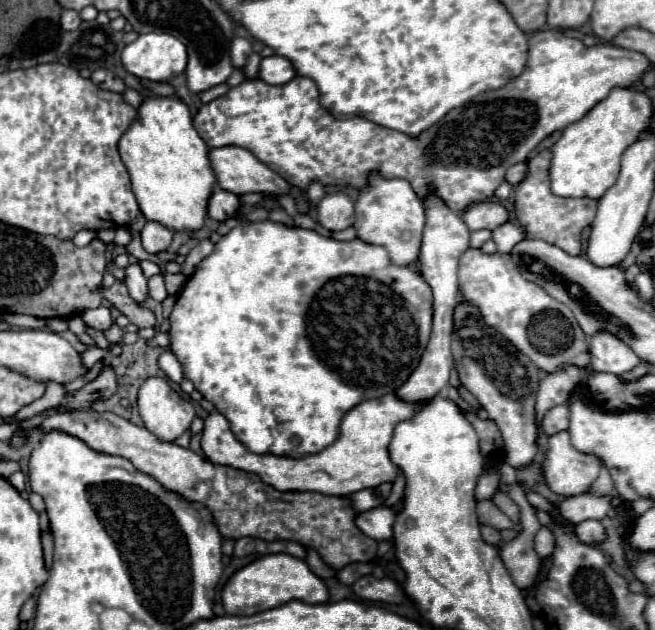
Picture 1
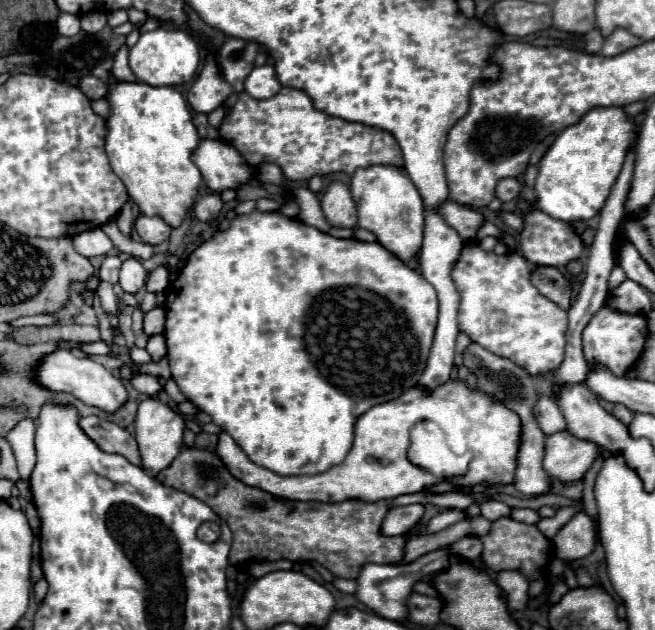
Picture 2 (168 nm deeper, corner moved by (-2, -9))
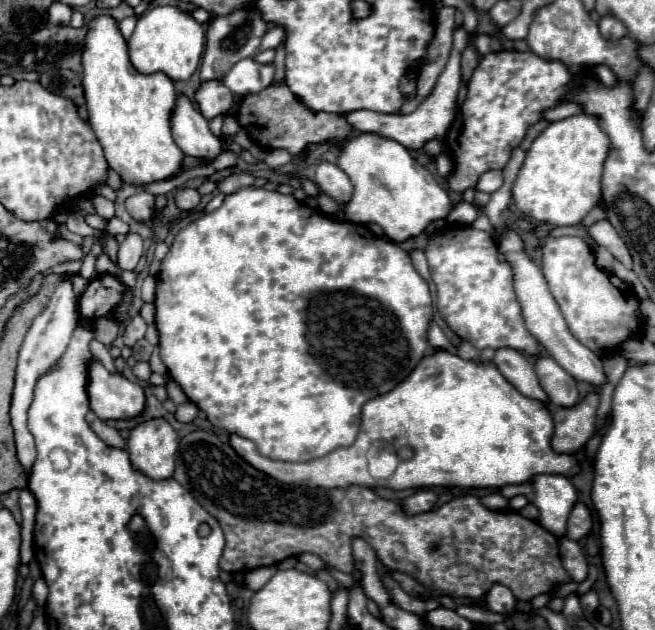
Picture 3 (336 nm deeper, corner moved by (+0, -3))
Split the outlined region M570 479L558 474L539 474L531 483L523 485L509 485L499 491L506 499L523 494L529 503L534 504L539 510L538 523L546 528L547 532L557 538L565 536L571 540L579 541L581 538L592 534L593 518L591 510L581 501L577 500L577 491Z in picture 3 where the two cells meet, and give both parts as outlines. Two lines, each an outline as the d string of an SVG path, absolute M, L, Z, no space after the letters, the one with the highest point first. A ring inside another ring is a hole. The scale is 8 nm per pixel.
M539 474L531 483L509 485L499 491L506 499L523 494L539 510L538 523L557 538L565 536L570 511L577 503L577 491L570 479L558 474Z
M577 501L568 517L566 537L579 541L581 538L592 534L592 519L591 510L581 501Z

